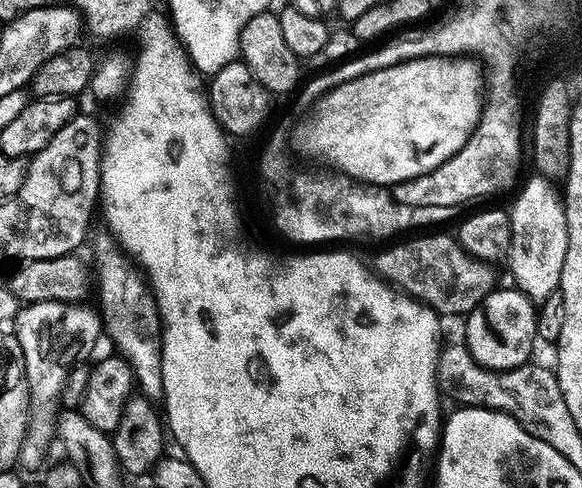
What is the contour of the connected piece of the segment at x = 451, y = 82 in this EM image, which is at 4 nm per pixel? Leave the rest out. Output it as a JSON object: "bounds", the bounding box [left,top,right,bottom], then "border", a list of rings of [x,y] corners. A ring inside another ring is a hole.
{"bounds":[312,56,486,185],"border":[[[422,56],[366,73],[333,88],[315,106],[312,143],[344,174],[373,185],[393,185],[442,167],[471,137],[485,107],[486,75],[472,57]]]}

